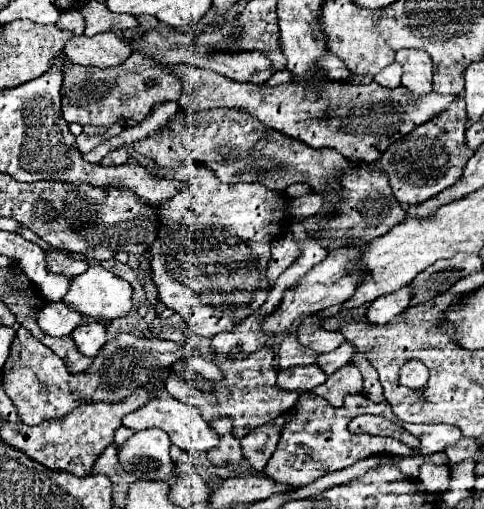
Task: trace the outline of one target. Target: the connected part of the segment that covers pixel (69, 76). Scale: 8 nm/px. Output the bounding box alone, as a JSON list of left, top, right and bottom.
[61,52,181,128]

